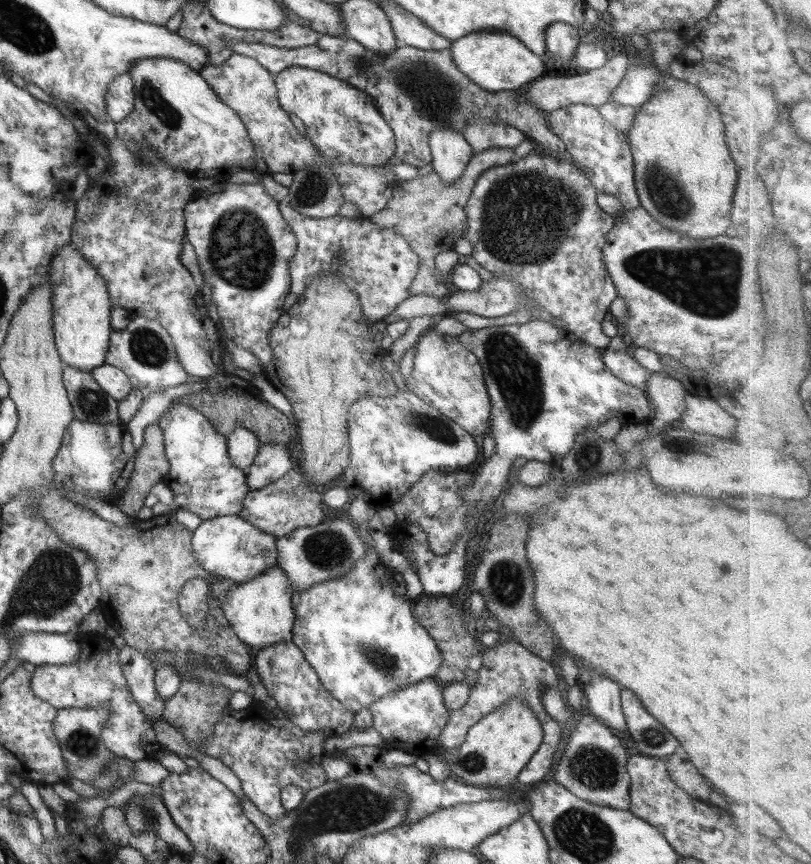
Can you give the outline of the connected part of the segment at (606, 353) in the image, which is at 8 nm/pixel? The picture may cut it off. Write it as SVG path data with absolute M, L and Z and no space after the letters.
M609 347L600 350L603 350L602 361L614 376L645 390L648 378L650 378L650 371L636 361L631 350L615 351Z

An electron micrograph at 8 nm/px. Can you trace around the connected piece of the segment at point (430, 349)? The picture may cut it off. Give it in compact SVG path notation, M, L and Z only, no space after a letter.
M433 329L428 330L414 347L416 347L416 352L413 359L413 368L405 381L407 388L423 401L426 401L428 405L432 405L432 407L440 411L444 416L457 422L472 436L488 433L491 402L484 382L482 367L478 363L478 357L474 356L474 353L468 348L465 348L459 342L458 337L441 334Z

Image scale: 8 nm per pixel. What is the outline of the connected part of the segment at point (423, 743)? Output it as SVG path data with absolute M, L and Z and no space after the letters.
M434 677L390 692L370 705L369 710L373 717L373 728L381 734L385 745L404 750L416 758L438 754L438 738L451 716L451 711L444 704L443 686Z

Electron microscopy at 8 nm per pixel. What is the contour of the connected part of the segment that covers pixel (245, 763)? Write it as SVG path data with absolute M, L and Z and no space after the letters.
M255 700L255 702L252 705L248 706L248 708L246 708L245 710L242 710L242 711L234 711L233 709L231 709L231 706L228 705L227 708L226 708L226 711L223 713L222 719L220 719L219 722L214 726L213 730L214 730L214 734L210 736L210 742L207 742L206 745L196 745L196 746L207 746L206 749L201 749L200 752L204 753L206 756L210 756L210 757L218 759L224 765L226 765L229 769L232 769L232 771L234 771L234 773L236 773L236 776L238 777L238 780L240 780L242 790L244 791L244 794L246 794L246 797L248 797L258 807L258 810L260 810L260 812L262 812L261 814L264 814L266 817L269 817L270 819L273 819L274 821L278 821L278 820L280 820L282 818L285 818L287 816L287 810L284 808L284 805L282 805L281 796L280 796L280 794L282 792L282 789L284 787L286 787L288 785L296 785L298 787L302 787L302 791L304 791L304 794L306 794L306 792L309 791L310 789L322 786L327 781L326 772L324 772L324 768L322 768L322 762L323 762L324 758L326 758L326 757L332 757L332 753L327 753L325 750L322 749L322 745L325 742L325 740L327 739L326 735L324 733L312 733L312 732L302 731L300 728L298 728L298 726L295 726L284 715L284 713L282 713L278 708L276 708L274 710L266 709L263 704L261 704L260 702L256 702L256 700Z

